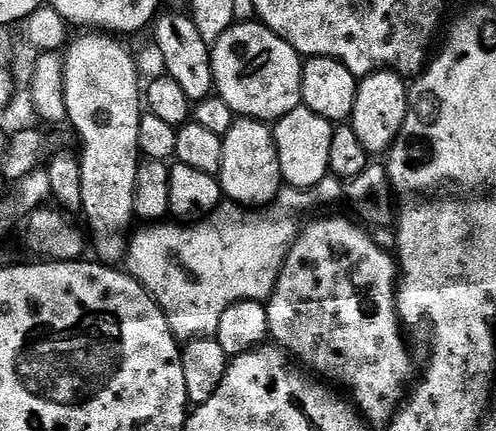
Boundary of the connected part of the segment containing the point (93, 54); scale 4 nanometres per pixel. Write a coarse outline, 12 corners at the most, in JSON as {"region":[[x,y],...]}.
{"region":[[106,32],[69,39],[66,117],[81,213],[127,257],[140,161],[138,66]]}

